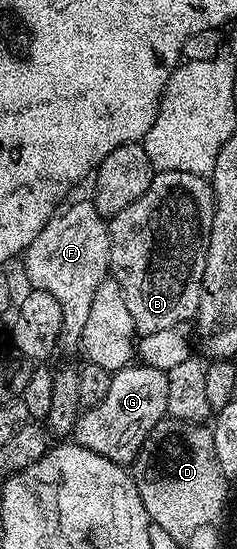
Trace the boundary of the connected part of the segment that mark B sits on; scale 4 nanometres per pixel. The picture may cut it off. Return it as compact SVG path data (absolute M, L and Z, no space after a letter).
M159 171L152 176L149 191L145 191L141 199L129 203L125 211L110 218L109 273L125 291L125 304L133 314L136 334L165 331L165 327L190 322L198 313L207 262L207 239L211 235L214 214L215 193L206 176L185 171Z

